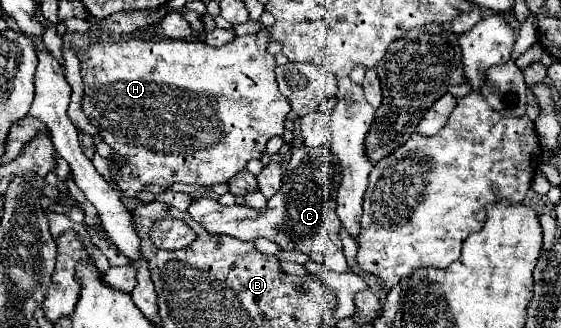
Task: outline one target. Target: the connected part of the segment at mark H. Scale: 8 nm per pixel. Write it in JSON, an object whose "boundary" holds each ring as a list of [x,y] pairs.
{"boundary":[[[261,29],[255,35],[247,37],[235,37],[231,43],[223,47],[211,47],[201,41],[173,41],[173,39],[127,39],[119,43],[95,43],[89,49],[79,53],[81,59],[81,75],[85,83],[85,97],[83,97],[83,111],[89,115],[91,123],[99,127],[101,137],[105,143],[109,143],[117,157],[127,159],[129,165],[121,165],[121,173],[117,177],[117,187],[127,195],[135,197],[145,185],[159,185],[169,187],[171,183],[195,183],[195,185],[213,185],[213,183],[227,183],[229,177],[233,177],[237,171],[243,171],[249,159],[259,159],[265,143],[275,137],[283,135],[283,123],[287,113],[291,111],[289,101],[279,93],[277,81],[275,81],[275,57],[267,51],[267,43],[271,41],[271,35],[267,29]]]}

